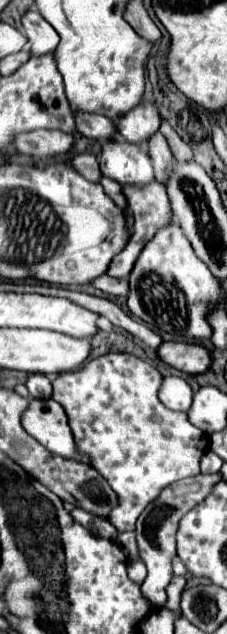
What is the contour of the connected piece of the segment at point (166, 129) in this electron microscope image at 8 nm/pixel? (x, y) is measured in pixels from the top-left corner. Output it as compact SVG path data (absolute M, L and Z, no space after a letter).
M161 121L161 127L159 127L159 131L165 135L165 139L167 139L167 143L169 143L169 147L171 147L171 153L173 153L173 157L177 157L179 161L191 161L191 157L193 157L193 153L191 153L191 147L171 129L171 125L167 123L167 121Z

